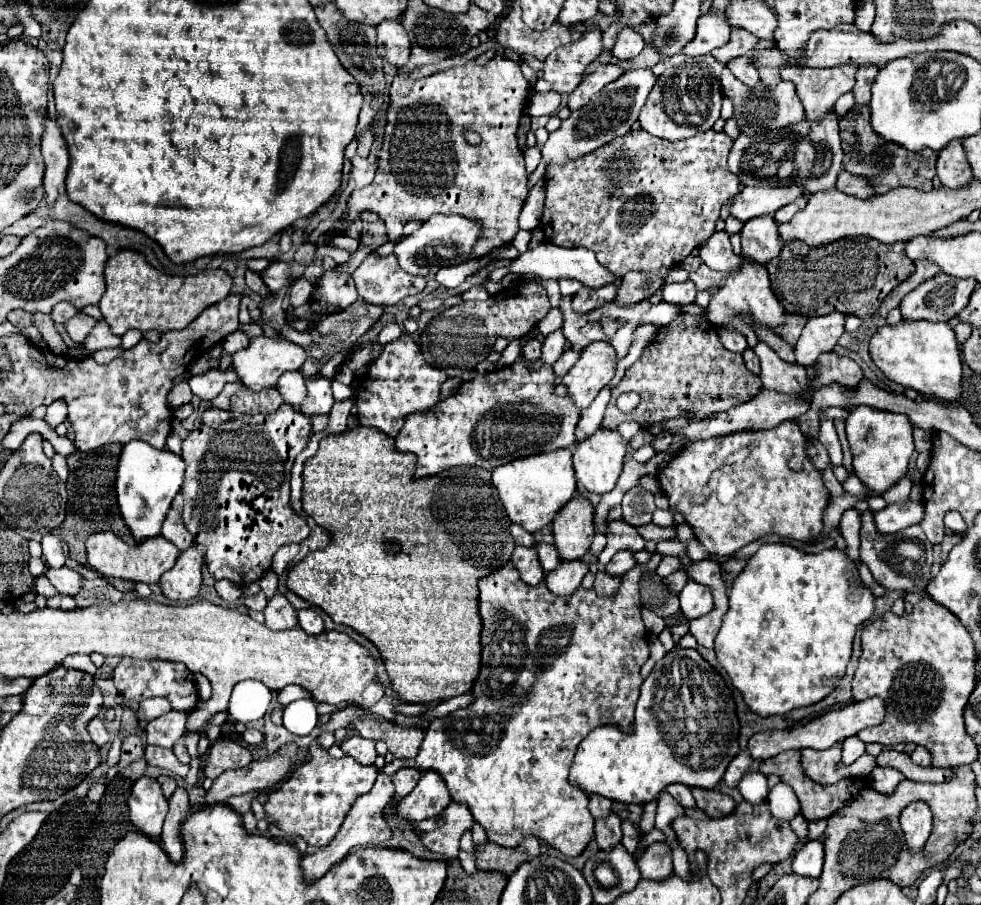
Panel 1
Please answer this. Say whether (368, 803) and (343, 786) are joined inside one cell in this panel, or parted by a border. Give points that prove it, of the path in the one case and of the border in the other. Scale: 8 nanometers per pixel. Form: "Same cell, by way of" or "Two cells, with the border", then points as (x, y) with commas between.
Two cells, with the border (330, 843), (339, 833), (355, 800), (358, 800), (359, 796), (371, 791), (380, 773)

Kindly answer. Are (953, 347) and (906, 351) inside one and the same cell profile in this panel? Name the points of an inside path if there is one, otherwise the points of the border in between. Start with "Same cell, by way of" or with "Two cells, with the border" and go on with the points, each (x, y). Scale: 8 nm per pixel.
Same cell, by way of (912, 353)

